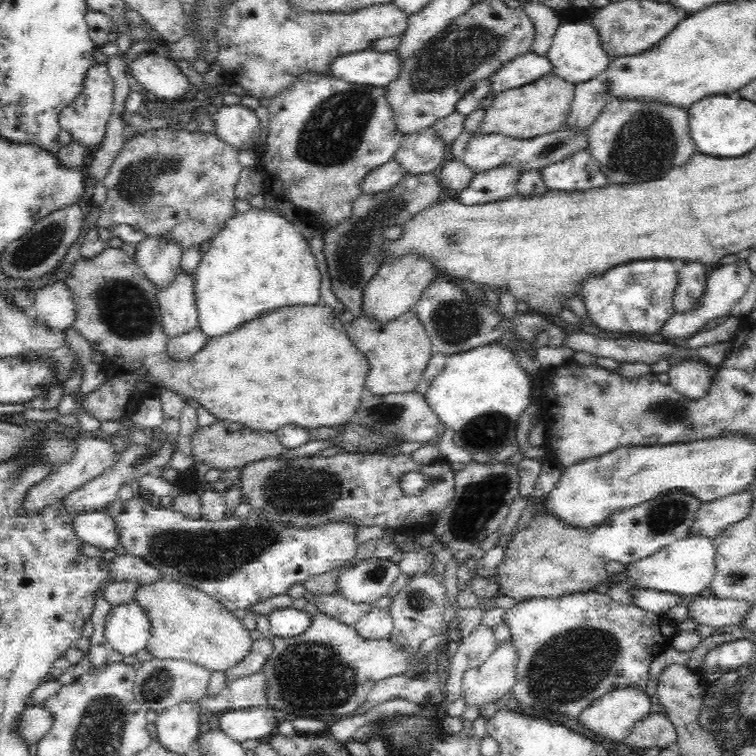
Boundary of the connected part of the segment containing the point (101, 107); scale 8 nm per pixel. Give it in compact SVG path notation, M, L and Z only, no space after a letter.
M94 63L83 82L84 90L59 114L61 130L68 131L73 140L89 152L103 142L110 115L113 111L114 83L107 64Z

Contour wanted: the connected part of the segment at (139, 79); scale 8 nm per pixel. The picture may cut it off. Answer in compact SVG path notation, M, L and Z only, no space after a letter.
M156 52L139 55L137 58L128 61L128 74L134 83L143 87L143 91L152 93L158 98L169 100L172 103L183 100L187 95L196 91L172 59L159 56Z

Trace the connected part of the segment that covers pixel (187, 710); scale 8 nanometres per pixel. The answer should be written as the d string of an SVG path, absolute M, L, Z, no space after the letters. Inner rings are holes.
M195 701L172 705L157 714L157 741L168 749L168 752L188 755L204 719Z

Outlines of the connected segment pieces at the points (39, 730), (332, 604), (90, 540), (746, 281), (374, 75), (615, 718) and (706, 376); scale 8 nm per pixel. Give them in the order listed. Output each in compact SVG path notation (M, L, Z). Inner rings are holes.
M28 706L15 726L19 737L28 745L36 744L51 729L52 715L45 706Z
M339 592L314 596L313 603L322 615L342 620L344 624L352 627L356 621L360 620L361 616L364 616L372 608L368 604L354 604L352 601L346 600Z
M103 510L78 513L74 518L74 529L81 542L102 550L113 550L119 543L119 528L112 516Z
M740 259L734 263L720 265L718 267L711 267L708 273L708 280L706 280L706 292L700 300L698 307L690 310L690 312L684 312L680 314L675 312L672 314L664 328L660 330L660 336L664 338L681 340L690 339L695 333L704 330L717 322L721 321L725 317L728 317L729 310L740 300L740 297L744 296L748 286L750 286L754 274L748 268L746 259Z
M374 49L353 52L339 56L330 66L326 76L336 77L350 84L368 85L370 87L387 87L398 75L402 66L399 53L386 51L381 53Z
M634 685L614 688L593 700L592 704L580 713L578 724L582 728L588 728L592 734L608 738L615 744L622 741L639 720L649 715L650 704L650 696L645 693L645 689L635 688Z
M682 361L668 368L669 384L676 393L688 399L706 397L712 384L712 370L704 361Z

